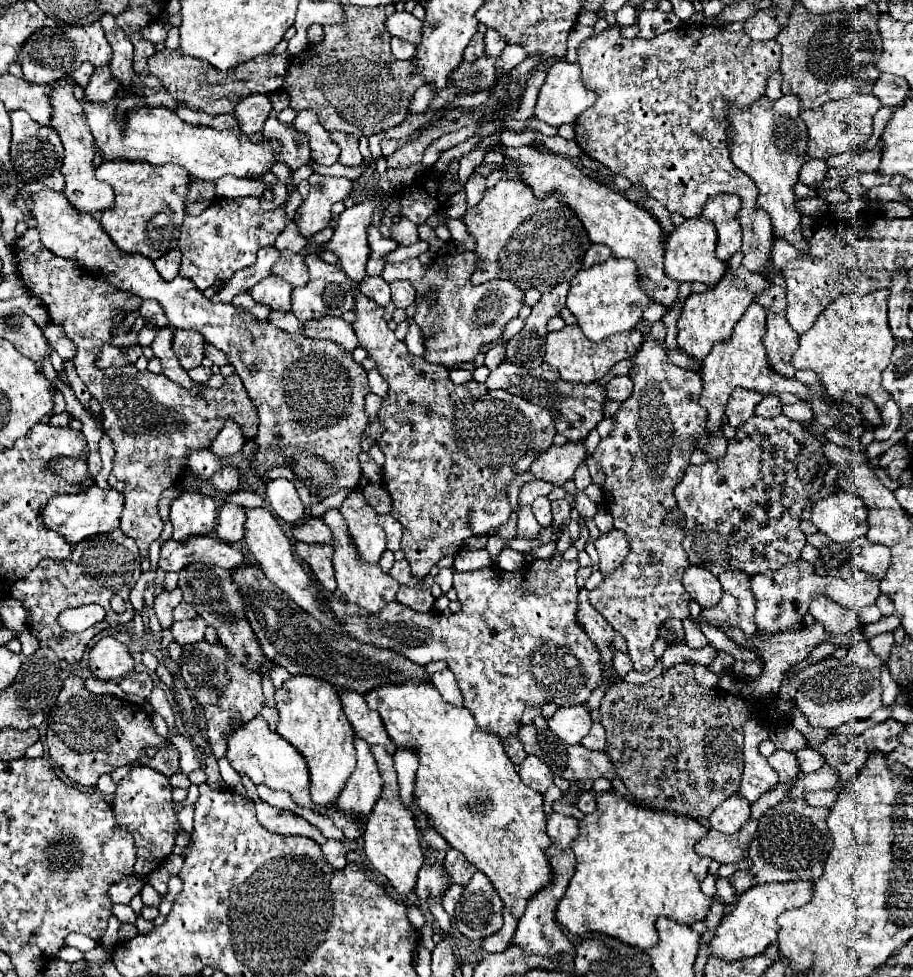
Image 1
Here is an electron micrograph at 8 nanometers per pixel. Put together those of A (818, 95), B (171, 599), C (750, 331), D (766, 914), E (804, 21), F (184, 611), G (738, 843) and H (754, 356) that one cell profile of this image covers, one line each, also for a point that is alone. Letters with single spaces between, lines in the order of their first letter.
A E
B
C H
D
F
G

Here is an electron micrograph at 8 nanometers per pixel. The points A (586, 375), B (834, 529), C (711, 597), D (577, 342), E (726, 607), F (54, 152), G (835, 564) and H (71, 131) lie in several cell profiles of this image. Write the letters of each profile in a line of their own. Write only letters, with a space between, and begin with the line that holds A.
A D
B
C
E
F
G
H

